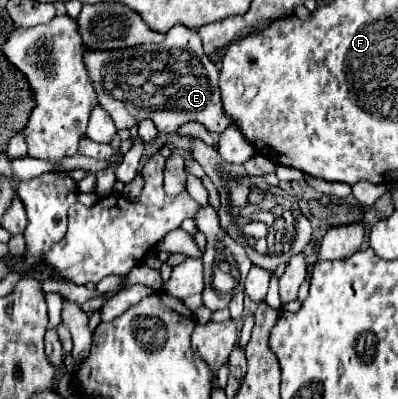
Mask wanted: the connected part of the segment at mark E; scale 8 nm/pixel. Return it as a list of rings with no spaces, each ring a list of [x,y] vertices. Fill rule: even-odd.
[[[175,26],[161,44],[143,44],[119,52],[85,52],[85,64],[91,72],[101,108],[105,108],[117,128],[133,128],[149,118],[165,134],[177,132],[187,122],[201,122],[209,132],[219,134],[227,128],[227,116],[219,94],[219,72],[203,52],[197,32]],[[163,74],[165,88],[141,88],[149,76]]]

